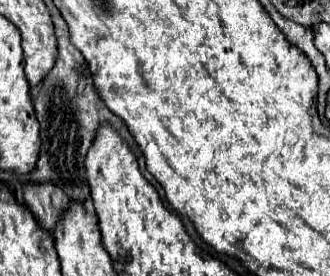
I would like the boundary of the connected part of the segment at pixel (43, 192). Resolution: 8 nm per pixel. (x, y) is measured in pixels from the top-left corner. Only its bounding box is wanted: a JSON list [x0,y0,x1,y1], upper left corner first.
[22,181,68,233]

